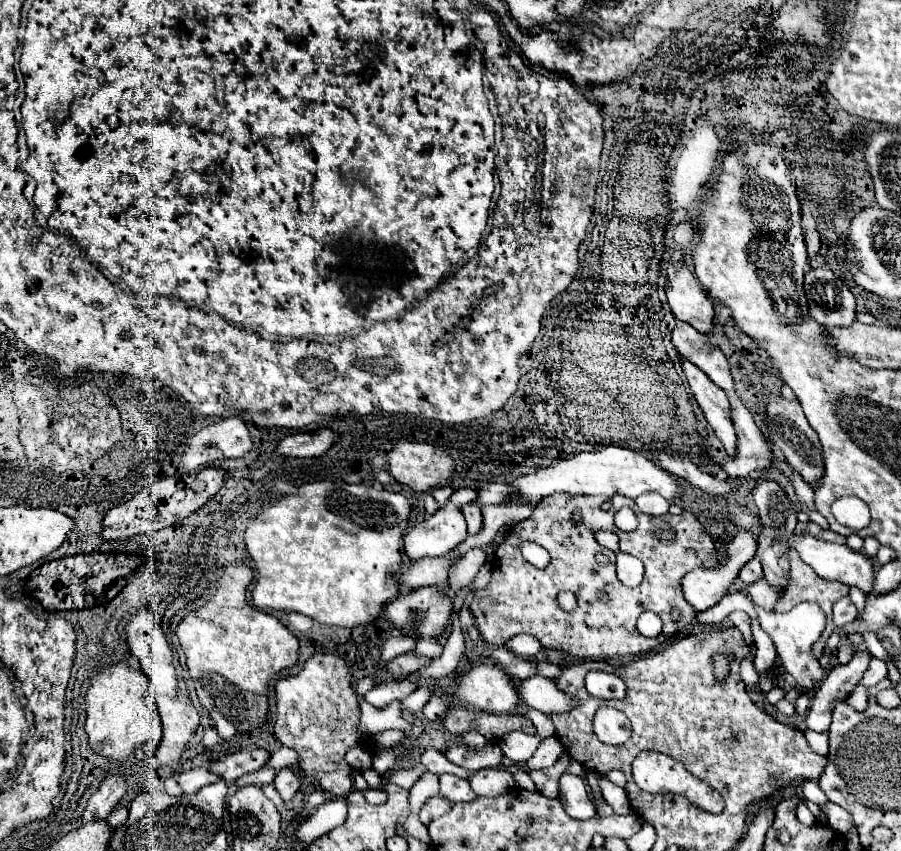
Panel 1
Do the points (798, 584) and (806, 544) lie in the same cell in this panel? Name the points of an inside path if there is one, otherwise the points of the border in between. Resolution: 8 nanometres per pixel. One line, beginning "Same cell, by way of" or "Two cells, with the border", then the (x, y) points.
Two cells, with the border (790, 551), (797, 552), (800, 559), (813, 568), (821, 578), (842, 582), (850, 587)

